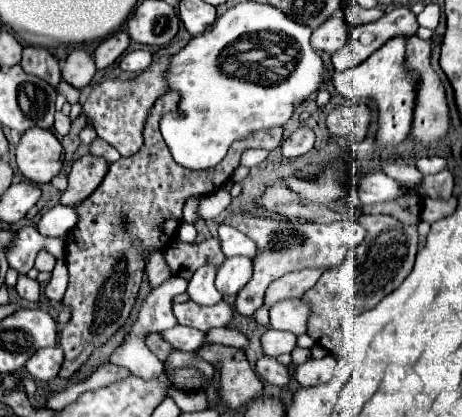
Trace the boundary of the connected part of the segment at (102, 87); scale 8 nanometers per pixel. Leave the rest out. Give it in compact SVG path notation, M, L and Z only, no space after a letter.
M161 58L161 60L153 60L151 68L147 68L143 74L139 74L133 82L127 80L105 80L103 84L99 84L97 88L93 88L91 96L87 98L83 110L87 114L87 118L93 120L97 136L101 136L105 142L109 143L123 157L129 157L135 154L141 144L143 144L143 124L147 118L149 108L153 106L153 102L165 94L165 82L163 82L163 72L167 66L169 58Z

